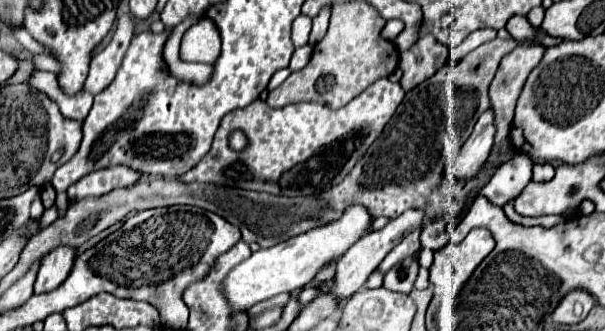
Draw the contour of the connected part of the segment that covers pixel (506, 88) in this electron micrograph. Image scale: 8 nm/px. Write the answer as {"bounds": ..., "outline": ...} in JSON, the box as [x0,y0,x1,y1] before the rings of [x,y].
{"bounds":[489,44,545,162],"outline":[[[537,44],[537,46],[517,46],[511,54],[507,54],[491,82],[491,88],[489,88],[489,96],[491,96],[491,108],[495,110],[497,114],[497,138],[495,138],[495,144],[493,144],[493,152],[489,156],[489,160],[499,160],[499,162],[505,162],[513,156],[513,152],[509,154],[499,154],[499,144],[501,140],[509,134],[511,130],[511,122],[513,122],[513,112],[515,112],[515,104],[517,104],[517,98],[521,94],[521,88],[523,88],[523,82],[527,80],[529,72],[533,68],[539,66],[539,62],[543,60],[543,54],[545,54],[545,46],[543,44]]]}

